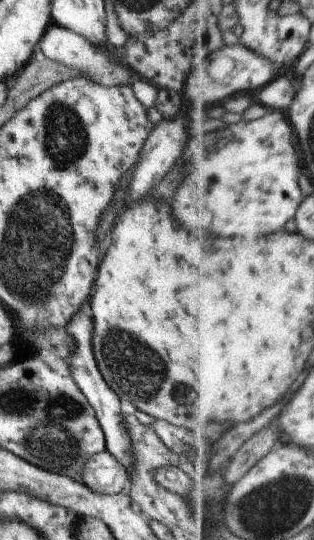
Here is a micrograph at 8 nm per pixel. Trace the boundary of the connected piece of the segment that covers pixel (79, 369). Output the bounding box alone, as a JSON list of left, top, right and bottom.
[64,287,133,471]

